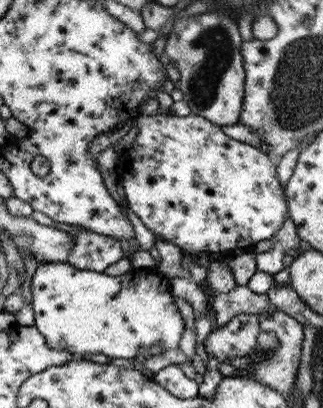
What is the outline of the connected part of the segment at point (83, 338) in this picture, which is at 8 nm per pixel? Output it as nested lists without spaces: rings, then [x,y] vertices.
[[[52,263],[52,264],[39,264],[35,268],[34,273],[30,277],[30,305],[32,311],[33,326],[40,332],[40,335],[45,339],[46,345],[50,349],[64,350],[74,354],[75,356],[81,357],[85,353],[98,353],[109,358],[120,357],[120,359],[133,359],[138,349],[144,347],[144,349],[159,343],[162,350],[168,351],[168,349],[178,348],[178,341],[180,341],[180,335],[184,331],[184,322],[182,317],[172,300],[172,294],[170,292],[170,284],[168,279],[159,274],[154,269],[149,268],[130,268],[127,272],[122,275],[110,276],[107,274],[98,273],[95,271],[78,270],[65,263]]]

